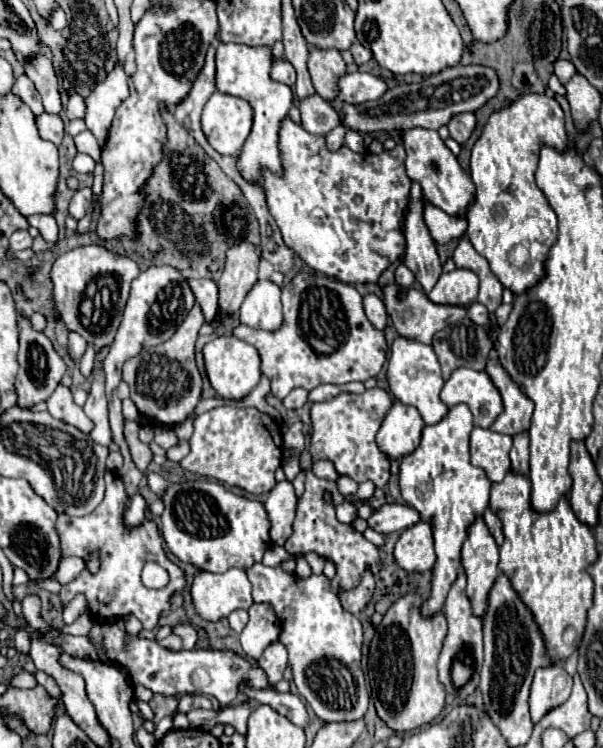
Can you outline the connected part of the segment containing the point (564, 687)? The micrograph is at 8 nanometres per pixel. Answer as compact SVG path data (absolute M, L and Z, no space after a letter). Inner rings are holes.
M562 665L540 667L534 675L530 689L530 717L532 723L538 723L548 711L562 705L572 691L572 677Z

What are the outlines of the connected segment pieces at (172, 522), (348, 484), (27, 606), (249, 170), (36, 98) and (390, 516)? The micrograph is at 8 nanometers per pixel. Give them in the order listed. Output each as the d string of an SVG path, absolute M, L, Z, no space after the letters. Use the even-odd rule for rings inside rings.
M200 477L200 479L192 479L192 481L170 483L162 493L162 501L164 501L164 511L160 515L158 527L160 527L160 535L166 543L166 547L180 561L192 563L198 569L212 571L212 573L224 573L232 567L248 569L254 563L262 561L264 551L272 545L272 539L268 535L270 521L268 521L268 513L264 509L264 503L254 501L254 499L246 499L242 495L234 495L218 481L210 481L206 477Z
M338 477L338 479L336 479L336 487L340 489L340 493L342 493L346 499L352 499L354 493L356 493L356 489L358 489L358 483L356 483L354 479L350 479L350 477Z
M28 595L22 601L22 613L28 619L28 625L32 625L32 629L44 629L44 621L40 617L40 599L36 595Z
M220 43L216 51L216 87L220 93L228 93L234 97L240 97L250 103L254 111L252 119L252 131L238 155L238 171L248 183L262 183L264 171L270 171L274 175L282 175L282 159L278 149L278 131L282 121L288 117L294 97L292 89L288 85L282 85L278 81L270 79L270 67L272 67L272 53L270 47L248 47L242 43Z
M20 75L20 77L16 79L16 83L14 83L14 87L12 87L12 93L14 93L16 97L20 97L20 99L30 107L30 111L32 111L36 117L44 113L40 93L36 91L34 83L32 83L26 75Z
M386 503L370 515L368 527L386 535L386 533L394 533L394 531L404 531L418 521L420 521L420 515L410 505Z

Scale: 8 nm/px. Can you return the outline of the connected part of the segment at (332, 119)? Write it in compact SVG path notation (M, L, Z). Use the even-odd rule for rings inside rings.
M318 93L298 101L302 115L302 127L314 135L328 135L336 127L336 109L324 101Z

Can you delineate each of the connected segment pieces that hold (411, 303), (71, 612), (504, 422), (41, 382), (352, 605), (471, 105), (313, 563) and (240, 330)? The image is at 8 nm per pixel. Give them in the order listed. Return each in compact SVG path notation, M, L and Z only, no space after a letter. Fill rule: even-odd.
M388 285L384 287L384 305L386 305L386 311L398 331L400 337L406 337L406 339L412 339L412 341L418 341L418 343L424 343L424 345L430 345L432 343L432 337L444 329L446 325L452 325L460 319L464 319L466 315L466 309L462 307L452 307L452 305L436 305L432 303L422 291L418 289L408 289L408 295L404 299L398 297L398 291L400 287L398 285Z
M78 593L66 607L64 607L64 623L66 625L70 625L70 623L74 623L82 613L86 613L88 611L88 601L86 601L86 597L82 595L82 593Z
M498 351L492 353L492 357L488 359L486 373L498 387L504 401L504 413L494 421L492 431L498 431L510 437L516 433L528 431L534 405L532 401L528 401L528 397L524 397L524 393L520 393L518 385L508 377L508 373L504 373L504 369L498 363Z
M28 317L18 319L20 327L20 351L18 351L18 375L16 375L16 391L18 391L18 405L20 407L30 407L38 401L46 401L52 391L60 385L62 375L66 373L66 365L62 357L54 351L50 339L44 333L38 333L32 329L32 323Z
M366 571L360 583L354 589L338 593L338 599L346 611L350 611L352 615L358 615L366 607L366 603L372 599L372 595L374 595L374 575Z
M456 65L440 71L420 83L398 85L388 89L384 97L378 101L366 101L362 105L340 103L340 123L346 129L374 135L374 133L390 133L390 131L408 131L414 127L424 129L440 129L458 113L476 113L498 93L498 73L492 67L484 65Z
M313 552L306 554L305 559L308 561L314 574L322 574L326 559Z
M298 273L282 289L284 323L276 333L238 325L234 335L254 345L262 359L262 373L272 381L272 395L284 399L294 387L314 389L324 383L344 385L376 377L386 361L384 333L368 321L362 295L342 281L320 273Z

